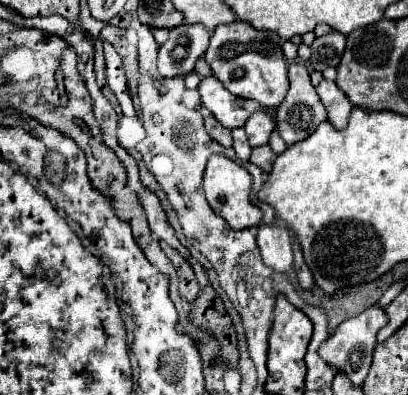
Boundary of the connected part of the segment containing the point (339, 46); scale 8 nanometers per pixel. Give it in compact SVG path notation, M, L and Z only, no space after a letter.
M331 32L327 36L315 38L311 44L311 66L317 72L323 72L329 66L339 66L339 60L345 50L345 36L341 32Z

